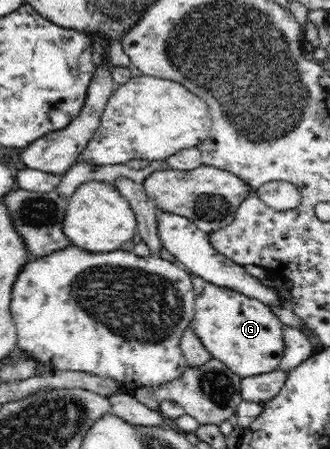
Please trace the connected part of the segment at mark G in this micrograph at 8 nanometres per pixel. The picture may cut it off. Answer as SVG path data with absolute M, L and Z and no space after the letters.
M191 274L191 281L196 297L195 312L190 326L201 340L204 348L210 352L211 357L220 360L241 378L278 370L282 352L285 348L282 334L282 326L284 324L270 310L270 306L260 300L254 300L239 291L232 291L227 287L218 287L195 274Z

